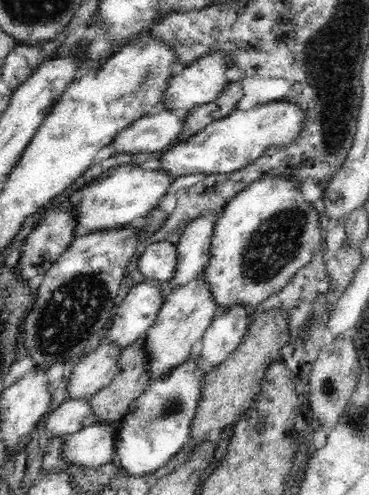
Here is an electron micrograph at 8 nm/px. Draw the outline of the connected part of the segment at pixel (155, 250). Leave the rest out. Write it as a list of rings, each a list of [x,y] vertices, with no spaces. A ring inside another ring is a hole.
[[[162,241],[149,245],[138,258],[138,267],[143,275],[153,281],[172,279],[176,271],[177,251],[171,241]]]

